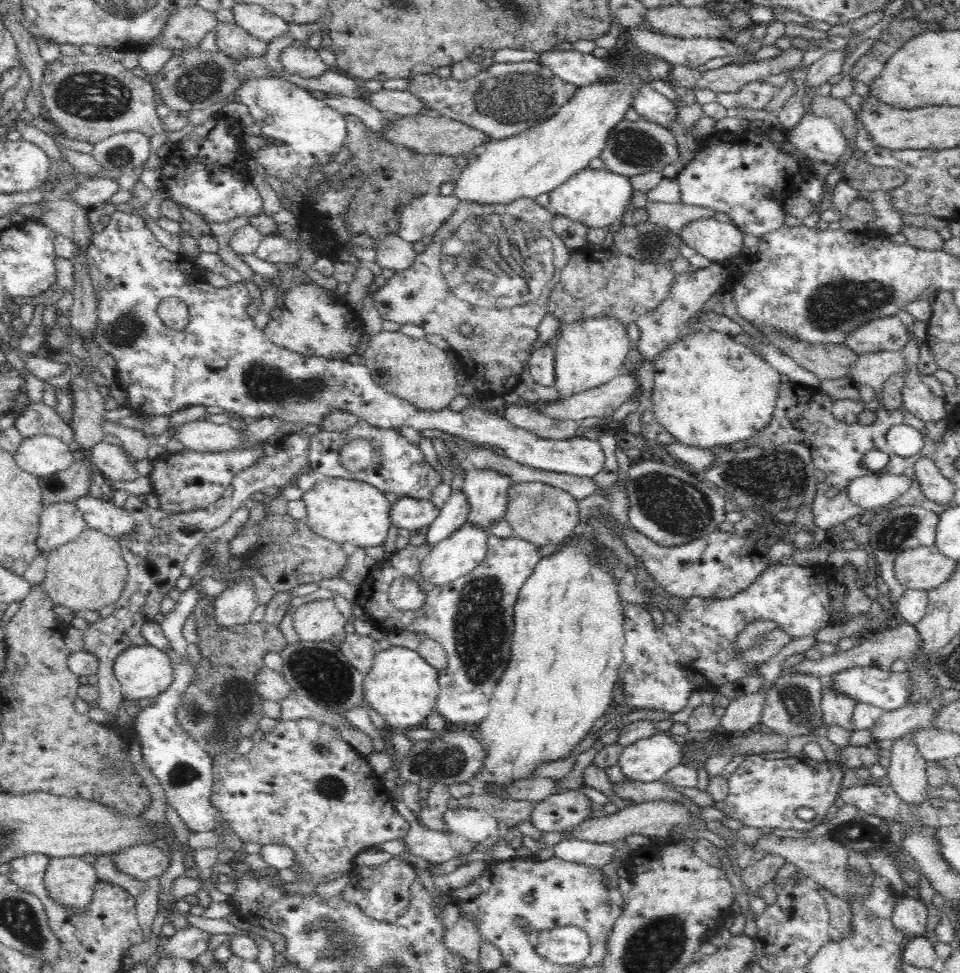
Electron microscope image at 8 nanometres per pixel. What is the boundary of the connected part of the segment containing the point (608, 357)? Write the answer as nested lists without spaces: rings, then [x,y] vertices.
[[[616,315],[588,317],[573,323],[565,323],[560,338],[553,347],[556,351],[556,388],[560,396],[596,388],[620,376],[627,356],[632,351],[628,338],[628,326]]]

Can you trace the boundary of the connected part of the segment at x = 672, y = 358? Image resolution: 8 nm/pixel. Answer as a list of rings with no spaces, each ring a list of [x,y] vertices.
[[[691,330],[670,346],[662,349],[654,360],[654,387],[651,392],[656,420],[676,436],[678,442],[708,448],[746,440],[760,432],[772,418],[777,403],[781,374],[756,354],[750,346],[734,340],[735,336],[718,330]]]

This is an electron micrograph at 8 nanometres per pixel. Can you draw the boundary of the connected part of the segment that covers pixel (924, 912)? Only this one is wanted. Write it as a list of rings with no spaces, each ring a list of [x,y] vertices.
[[[900,896],[898,908],[892,916],[892,922],[896,927],[904,929],[904,932],[920,937],[925,936],[928,928],[928,910],[920,898]]]

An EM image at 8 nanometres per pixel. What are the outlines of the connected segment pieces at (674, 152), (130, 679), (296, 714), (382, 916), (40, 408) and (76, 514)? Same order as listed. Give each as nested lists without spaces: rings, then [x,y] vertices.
[[[622,119],[608,131],[599,158],[610,172],[627,177],[638,176],[651,170],[662,171],[665,166],[672,164],[679,155],[676,142],[676,134],[670,129],[644,119]]]
[[[152,645],[134,646],[124,650],[118,658],[114,666],[115,676],[121,686],[121,694],[123,700],[144,700],[145,698],[153,698],[167,692],[175,683],[175,670],[172,660],[163,652],[160,652]]]
[[[290,692],[284,700],[280,700],[281,719],[282,720],[298,720],[300,718],[312,718],[328,725],[336,726],[340,730],[354,730],[358,734],[362,734],[350,720],[346,720],[344,716],[337,713],[330,713],[325,709],[318,707],[314,700],[299,694],[298,692]]]
[[[393,858],[392,860],[372,867],[355,868],[356,875],[343,889],[346,899],[358,901],[360,907],[371,917],[381,921],[395,921],[405,912],[408,899],[412,894],[412,886],[418,878],[418,870],[410,863]]]
[[[43,402],[31,403],[18,417],[14,426],[22,433],[24,438],[38,435],[58,436],[66,444],[75,440],[75,432],[71,425],[66,424],[53,410]]]
[[[73,502],[52,504],[43,510],[40,518],[39,536],[36,539],[37,552],[46,558],[60,546],[80,538],[80,534],[87,529],[86,519]]]

